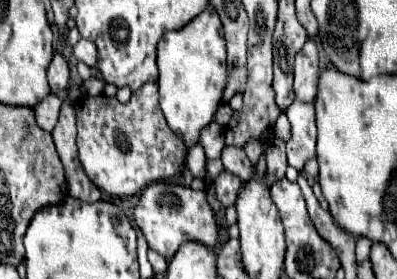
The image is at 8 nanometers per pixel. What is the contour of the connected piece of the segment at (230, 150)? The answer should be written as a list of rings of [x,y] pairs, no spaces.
[[[225,146],[223,154],[221,154],[223,166],[227,172],[239,176],[241,180],[249,180],[251,172],[253,172],[253,164],[249,162],[249,158],[245,156],[245,152],[237,146]]]

